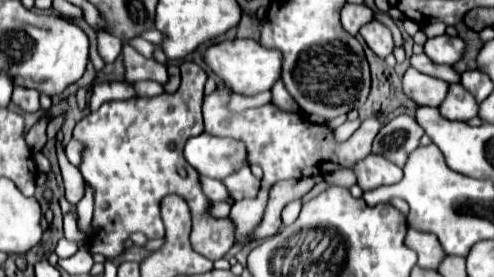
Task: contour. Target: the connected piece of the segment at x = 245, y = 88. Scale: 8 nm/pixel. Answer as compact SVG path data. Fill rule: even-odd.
M234 39L234 41L224 41L218 45L212 45L206 49L204 59L208 67L226 83L232 87L234 93L240 95L258 95L262 91L270 91L274 83L280 79L282 73L282 53L276 49L266 49L254 39Z

